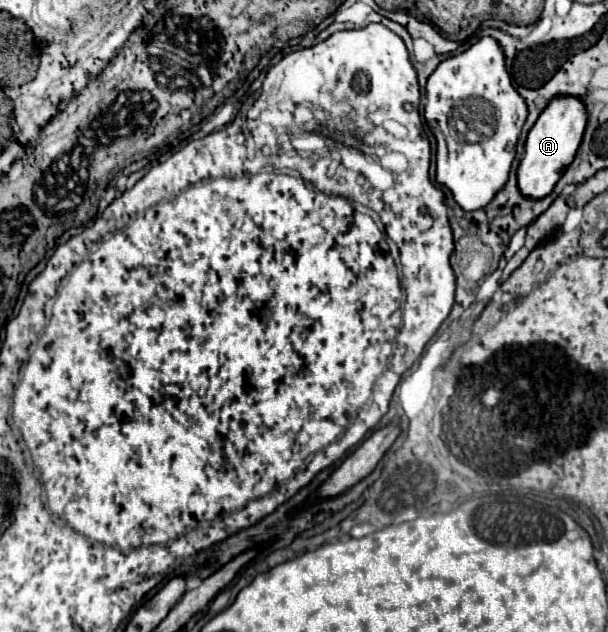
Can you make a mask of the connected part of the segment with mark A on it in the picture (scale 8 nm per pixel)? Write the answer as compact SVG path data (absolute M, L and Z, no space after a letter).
M553 98L553 102L543 110L539 120L531 128L525 142L525 156L521 158L517 168L517 188L521 196L541 200L551 194L561 174L575 158L577 146L581 144L585 132L585 122L587 114L581 98Z

